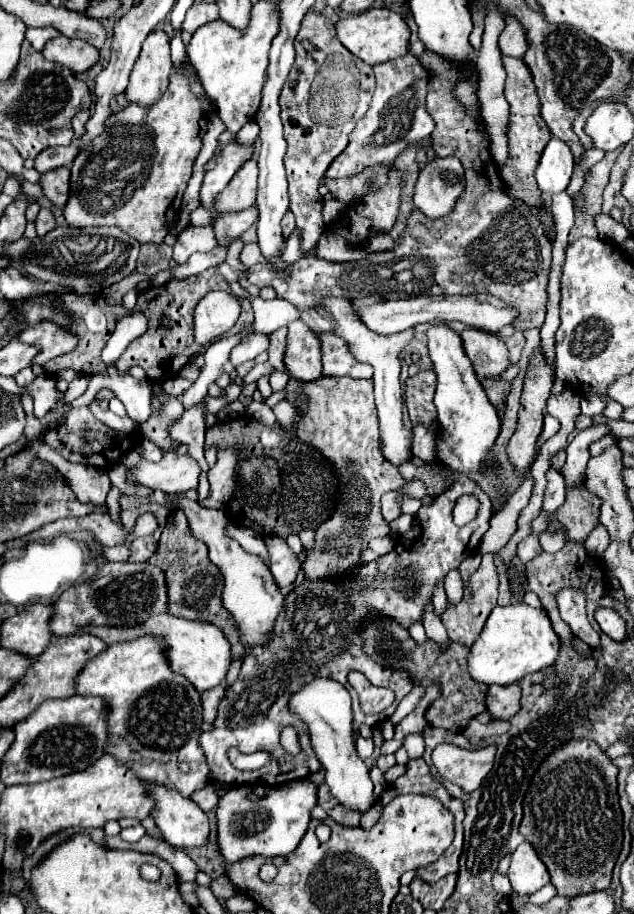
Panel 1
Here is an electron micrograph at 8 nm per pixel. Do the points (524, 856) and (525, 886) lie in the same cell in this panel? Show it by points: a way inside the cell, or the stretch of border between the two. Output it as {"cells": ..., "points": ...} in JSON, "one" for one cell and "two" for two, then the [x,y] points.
{"cells":"one","points":[[525,871]]}

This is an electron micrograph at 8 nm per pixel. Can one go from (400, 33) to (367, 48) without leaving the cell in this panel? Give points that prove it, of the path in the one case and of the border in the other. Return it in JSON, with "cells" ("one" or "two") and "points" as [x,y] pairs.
{"cells":"one","points":[[381,36]]}

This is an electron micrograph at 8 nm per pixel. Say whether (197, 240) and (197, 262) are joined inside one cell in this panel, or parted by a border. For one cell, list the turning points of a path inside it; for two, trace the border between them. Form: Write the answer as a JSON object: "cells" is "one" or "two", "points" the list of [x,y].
{"cells":"two","points":[[179,265],[186,263],[188,258],[196,252],[212,252],[218,246]]}

